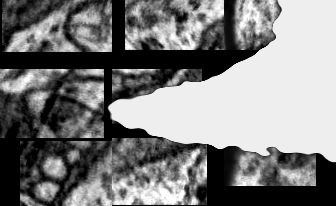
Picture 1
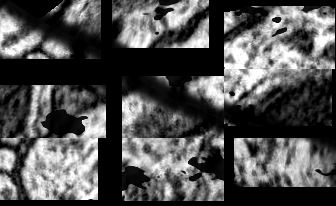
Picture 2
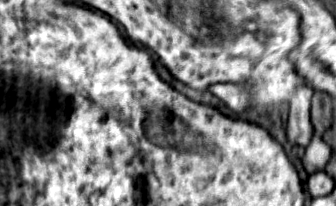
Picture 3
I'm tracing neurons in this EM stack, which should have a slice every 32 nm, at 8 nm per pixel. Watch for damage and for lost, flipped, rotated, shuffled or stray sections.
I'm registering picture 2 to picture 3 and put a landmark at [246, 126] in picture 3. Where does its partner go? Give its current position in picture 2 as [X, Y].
[97, 109]

